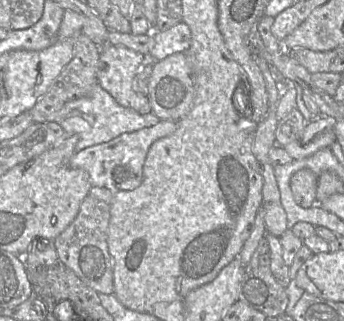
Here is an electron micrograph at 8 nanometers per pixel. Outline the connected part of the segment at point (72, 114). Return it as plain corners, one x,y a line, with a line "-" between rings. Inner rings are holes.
99,83
93,86
88,95
66,102
59,111
59,122
67,135
78,136
75,153
84,148
108,142
123,133
154,126
160,120
153,112
141,114
121,106

